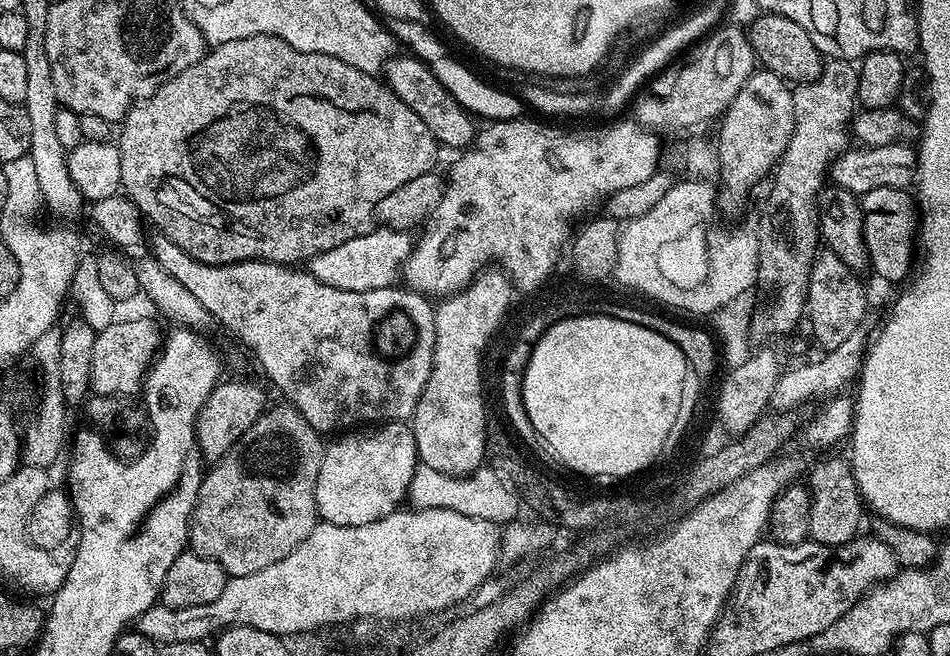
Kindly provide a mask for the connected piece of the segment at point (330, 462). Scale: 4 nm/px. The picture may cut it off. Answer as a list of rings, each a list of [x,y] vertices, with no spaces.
[[[384,422],[367,430],[345,431],[336,438],[333,444],[331,441],[325,447],[322,470],[318,470],[316,511],[319,519],[334,526],[366,526],[366,522],[378,522],[378,518],[386,518],[397,511],[403,505],[400,503],[405,503],[408,487],[418,467],[415,436],[411,427],[404,422]]]

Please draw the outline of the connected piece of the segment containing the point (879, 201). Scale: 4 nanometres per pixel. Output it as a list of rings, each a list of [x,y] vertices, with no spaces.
[[[903,188],[870,190],[860,196],[860,209],[864,212],[864,245],[868,251],[871,271],[876,271],[884,280],[907,281],[914,268],[912,252],[914,256],[918,248],[918,204],[913,193]]]

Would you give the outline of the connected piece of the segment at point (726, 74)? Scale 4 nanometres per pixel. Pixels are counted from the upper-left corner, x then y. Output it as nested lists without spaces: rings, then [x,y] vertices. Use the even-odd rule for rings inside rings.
[[[717,27],[711,34],[704,36],[695,46],[689,47],[678,62],[668,64],[644,84],[634,100],[634,119],[637,124],[663,132],[698,126],[723,116],[730,102],[734,102],[738,90],[742,90],[742,86],[758,68],[747,31],[743,27],[724,27]]]

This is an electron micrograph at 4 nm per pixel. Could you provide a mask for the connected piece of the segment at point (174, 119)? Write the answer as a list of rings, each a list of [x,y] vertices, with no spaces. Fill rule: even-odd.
[[[251,36],[250,38],[238,38],[231,40],[225,44],[217,44],[211,50],[205,51],[201,60],[194,62],[194,66],[190,66],[186,70],[182,70],[182,74],[178,74],[173,80],[168,80],[162,86],[158,86],[158,90],[154,90],[154,94],[150,94],[150,98],[142,98],[139,102],[132,105],[132,109],[124,116],[122,123],[118,128],[118,144],[126,144],[126,140],[156,140],[156,138],[190,138],[186,142],[188,146],[188,166],[184,166],[186,170],[166,170],[172,176],[172,182],[184,179],[189,186],[194,186],[194,190],[200,191],[202,195],[212,203],[213,209],[225,212],[228,216],[233,216],[235,223],[241,229],[247,229],[255,235],[261,237],[271,237],[272,240],[278,242],[278,249],[281,252],[282,258],[279,263],[289,266],[299,265],[301,262],[307,262],[315,258],[318,254],[322,254],[326,250],[334,250],[334,246],[342,246],[342,242],[350,242],[350,238],[358,238],[362,234],[372,231],[377,223],[376,207],[382,198],[386,198],[388,194],[394,194],[394,190],[398,190],[398,186],[402,186],[406,182],[410,182],[414,178],[418,178],[422,174],[433,171],[432,163],[436,160],[436,148],[438,149],[438,141],[436,135],[431,132],[426,126],[426,122],[422,122],[422,118],[418,118],[418,114],[414,114],[414,110],[410,110],[406,106],[406,102],[402,102],[402,98],[398,98],[393,92],[388,89],[387,84],[383,79],[377,78],[371,72],[363,72],[354,66],[350,66],[346,62],[342,62],[338,58],[334,58],[330,54],[314,54],[313,52],[303,52],[302,50],[294,50],[294,46],[290,46],[282,38],[277,36]]]

